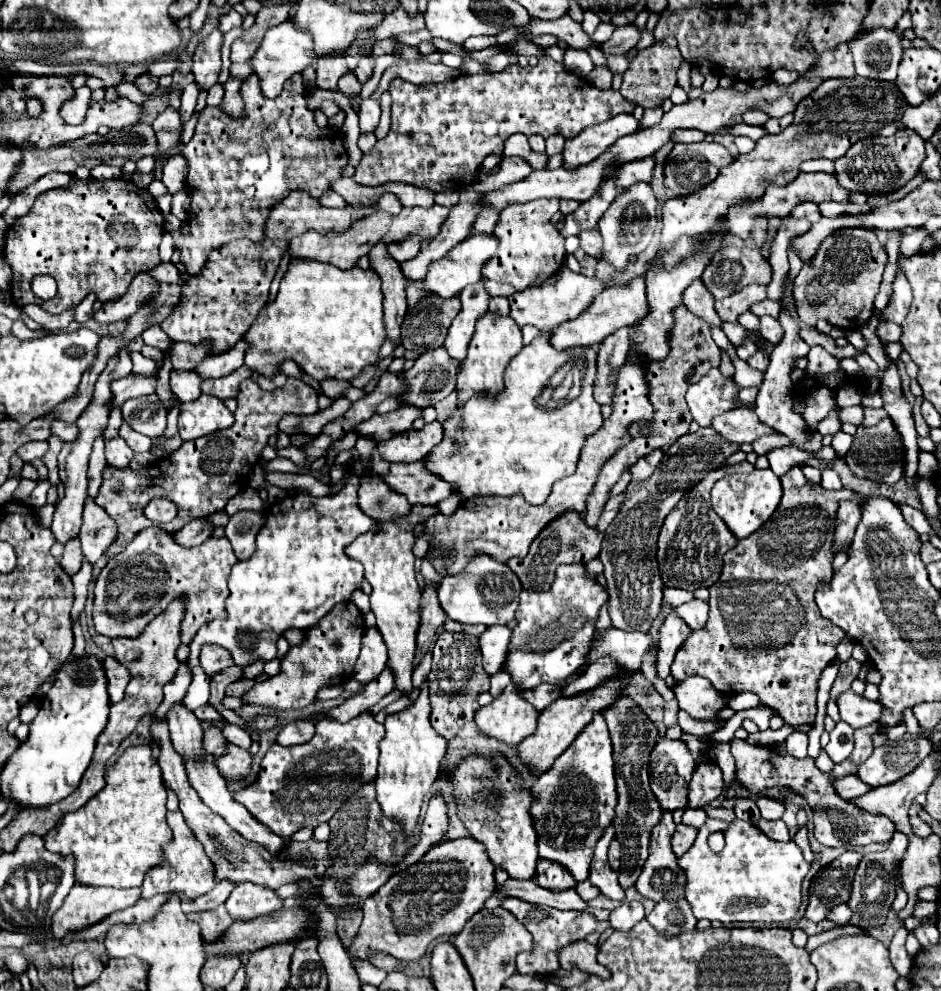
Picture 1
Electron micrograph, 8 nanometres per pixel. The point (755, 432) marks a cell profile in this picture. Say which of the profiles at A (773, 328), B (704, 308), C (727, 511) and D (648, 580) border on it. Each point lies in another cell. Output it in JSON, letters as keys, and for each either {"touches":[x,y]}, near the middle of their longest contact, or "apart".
{"A":"apart","B":"apart","C":"apart","D":{"touches":[724,436]}}

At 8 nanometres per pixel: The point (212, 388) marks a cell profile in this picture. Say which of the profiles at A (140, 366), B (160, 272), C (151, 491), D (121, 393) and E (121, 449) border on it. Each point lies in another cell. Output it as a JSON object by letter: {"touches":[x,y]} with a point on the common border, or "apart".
{"A":"apart","B":"apart","C":{"touches":[239,389]},"D":"apart","E":"apart"}

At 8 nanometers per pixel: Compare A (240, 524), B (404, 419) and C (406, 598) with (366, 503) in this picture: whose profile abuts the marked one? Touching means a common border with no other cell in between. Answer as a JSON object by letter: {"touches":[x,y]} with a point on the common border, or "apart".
{"A":"apart","B":"apart","C":{"touches":[398,518]}}

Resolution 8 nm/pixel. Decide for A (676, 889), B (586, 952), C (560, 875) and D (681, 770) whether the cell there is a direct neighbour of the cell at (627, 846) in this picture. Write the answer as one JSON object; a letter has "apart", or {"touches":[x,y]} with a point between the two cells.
{"A":{"touches":[648,846]},"B":"apart","C":"apart","D":{"touches":[649,777]}}

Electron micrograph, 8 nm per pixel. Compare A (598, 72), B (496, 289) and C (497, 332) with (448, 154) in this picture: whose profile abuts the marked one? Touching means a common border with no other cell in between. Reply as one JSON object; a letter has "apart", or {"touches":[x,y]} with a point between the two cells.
{"A":{"touches":[596,86]},"B":"apart","C":"apart"}

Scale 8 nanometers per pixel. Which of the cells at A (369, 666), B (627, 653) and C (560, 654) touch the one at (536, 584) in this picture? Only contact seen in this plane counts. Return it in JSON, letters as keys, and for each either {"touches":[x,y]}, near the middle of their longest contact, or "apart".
{"A":"apart","B":"apart","C":{"touches":[554,579]}}

